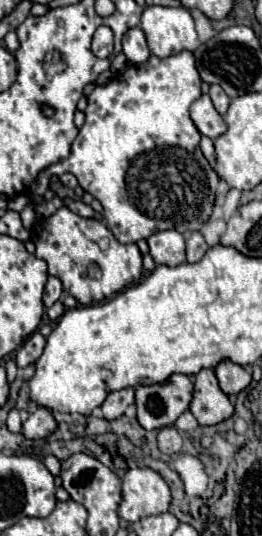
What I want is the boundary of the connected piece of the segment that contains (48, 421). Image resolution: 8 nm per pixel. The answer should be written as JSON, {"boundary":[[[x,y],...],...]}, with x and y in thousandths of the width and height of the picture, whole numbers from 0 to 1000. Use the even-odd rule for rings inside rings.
{"boundary":[[[141,761],[95,787],[88,787],[88,813],[141,821],[141,817],[179,817],[202,810],[218,799],[218,784],[195,765],[179,761]]]}

